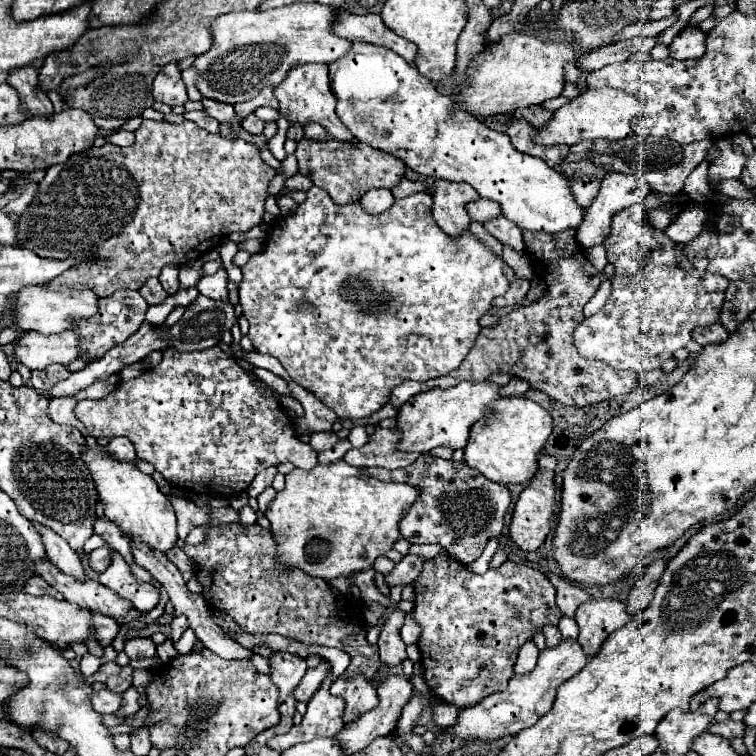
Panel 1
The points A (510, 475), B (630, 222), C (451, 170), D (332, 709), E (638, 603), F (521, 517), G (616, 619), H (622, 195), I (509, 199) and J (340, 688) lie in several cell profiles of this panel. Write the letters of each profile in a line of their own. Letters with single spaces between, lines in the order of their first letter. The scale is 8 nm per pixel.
A
B
C I
D
E
F
G
H
J

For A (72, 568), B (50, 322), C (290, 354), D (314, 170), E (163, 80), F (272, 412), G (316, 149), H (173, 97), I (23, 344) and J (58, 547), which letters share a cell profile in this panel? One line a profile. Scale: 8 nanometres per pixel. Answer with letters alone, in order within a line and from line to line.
A J
B
C
D G
E H
F
I

